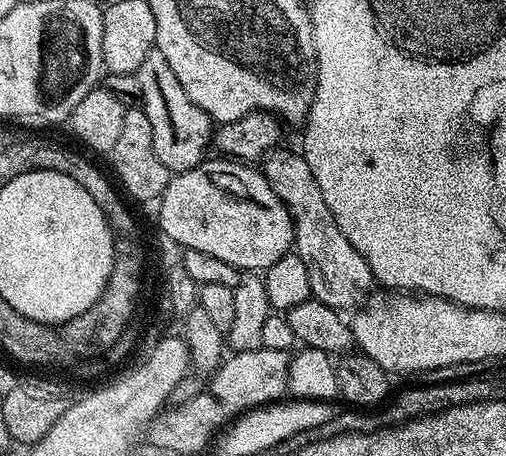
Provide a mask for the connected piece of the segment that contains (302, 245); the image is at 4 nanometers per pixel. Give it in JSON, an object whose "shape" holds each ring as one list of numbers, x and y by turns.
{"shape":[[277,148,264,155,262,173,290,212,294,224,294,252,302,256,302,264,306,264,306,272,310,272,312,297,341,312,355,311,373,293,372,270,366,260,358,256,354,244,342,236,342,228,334,224,326,200,322,200,322,188,318,188,318,180,314,180,314,172,310,172,303,153,284,149]]}

